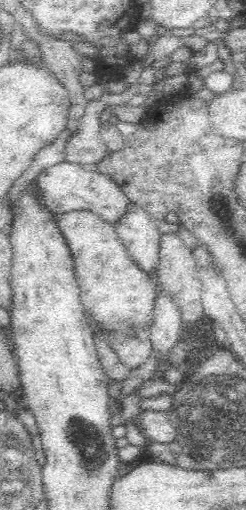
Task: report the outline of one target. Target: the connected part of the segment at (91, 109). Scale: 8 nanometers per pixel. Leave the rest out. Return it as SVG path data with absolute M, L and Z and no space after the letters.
M104 93L88 101L83 119L74 124L79 131L68 141L68 161L94 168L108 156L110 150L99 137L99 127L103 121L101 113L110 109L110 100Z

